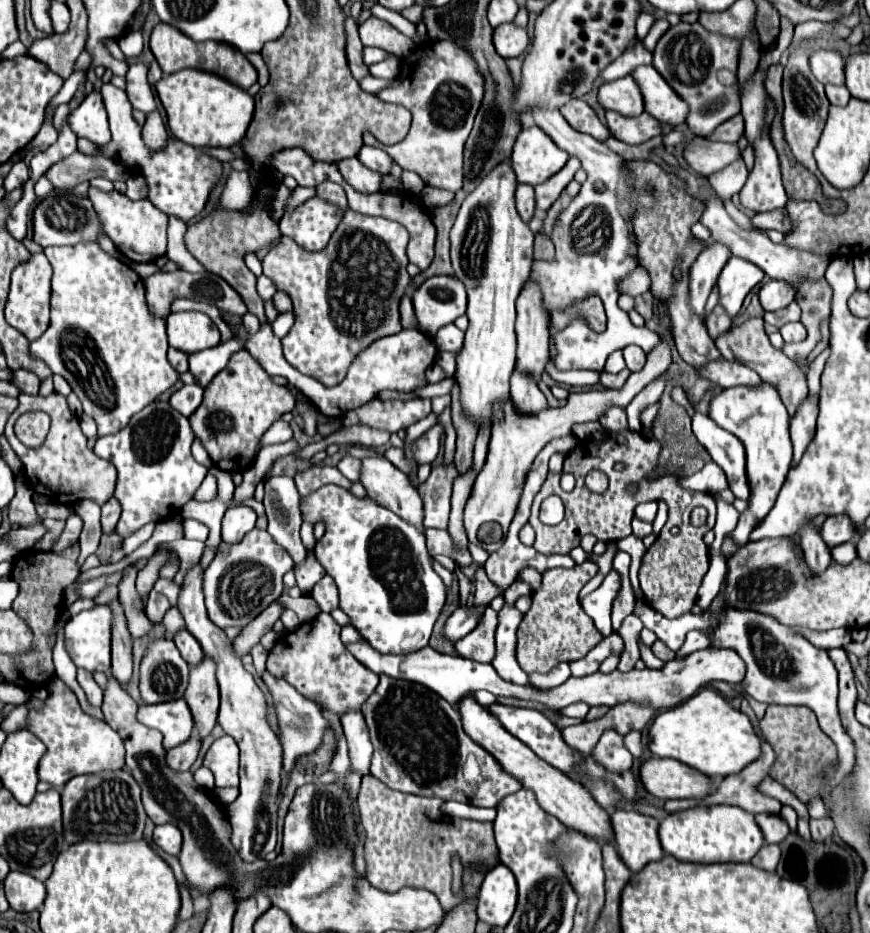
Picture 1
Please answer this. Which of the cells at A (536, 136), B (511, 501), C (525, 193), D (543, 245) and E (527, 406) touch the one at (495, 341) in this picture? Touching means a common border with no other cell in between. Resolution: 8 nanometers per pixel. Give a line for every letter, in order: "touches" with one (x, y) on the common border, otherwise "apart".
A: touches (513, 172)
B: touches (493, 409)
C: touches (515, 206)
D: touches (533, 247)
E: touches (509, 379)

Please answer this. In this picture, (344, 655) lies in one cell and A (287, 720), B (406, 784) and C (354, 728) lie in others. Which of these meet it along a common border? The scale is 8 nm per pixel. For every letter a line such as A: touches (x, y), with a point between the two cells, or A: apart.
A: touches (293, 686)
B: touches (371, 693)
C: touches (350, 710)

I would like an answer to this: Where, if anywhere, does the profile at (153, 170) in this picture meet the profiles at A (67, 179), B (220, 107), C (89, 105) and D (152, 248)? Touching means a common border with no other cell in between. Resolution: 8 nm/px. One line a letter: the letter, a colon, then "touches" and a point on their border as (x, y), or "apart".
A: touches (118, 162)
B: touches (186, 143)
C: touches (107, 120)
D: touches (157, 207)

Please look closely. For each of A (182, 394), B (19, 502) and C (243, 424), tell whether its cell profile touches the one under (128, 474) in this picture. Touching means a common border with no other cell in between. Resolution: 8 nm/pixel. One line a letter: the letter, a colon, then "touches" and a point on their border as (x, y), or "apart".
A: touches (176, 410)
B: apart
C: touches (191, 427)

